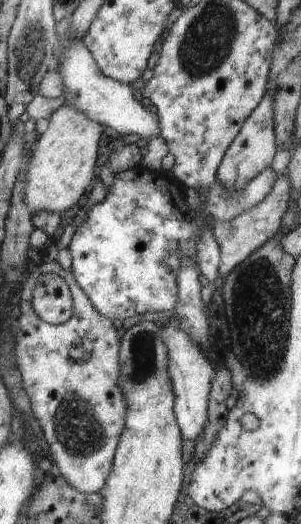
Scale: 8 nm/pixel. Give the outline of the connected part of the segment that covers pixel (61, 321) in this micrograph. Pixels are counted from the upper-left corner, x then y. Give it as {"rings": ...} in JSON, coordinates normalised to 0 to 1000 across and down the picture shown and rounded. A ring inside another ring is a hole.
{"rings":[[[189,498],[110,508],[73,534],[70,601],[60,607],[60,697],[73,697],[70,723],[86,727],[86,750],[113,765],[113,796],[140,823],[156,866],[169,866],[179,897],[246,933],[272,941],[339,941],[352,916],[372,906],[375,876],[395,853],[399,830],[419,807],[419,769],[392,723],[399,647],[365,609],[346,605],[299,574],[296,563],[259,544],[233,513],[206,513]]]}

